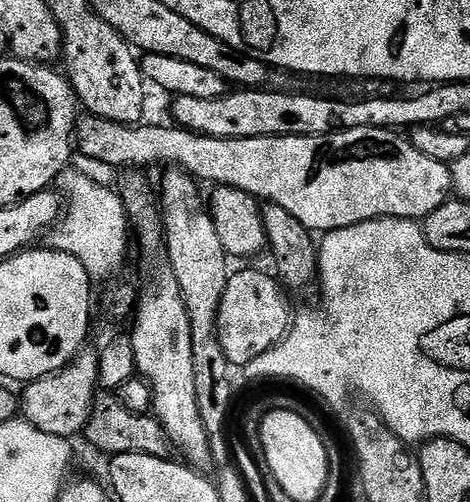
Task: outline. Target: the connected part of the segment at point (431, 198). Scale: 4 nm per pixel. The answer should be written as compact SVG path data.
M84 113L75 124L74 145L91 162L100 162L103 166L131 166L127 168L143 168L139 166L159 166L158 168L174 168L183 170L200 183L211 182L215 186L232 186L241 192L249 192L260 203L272 202L285 212L291 213L294 218L301 220L305 228L312 232L326 232L328 230L340 230L349 228L353 224L361 224L378 218L410 218L422 220L428 218L437 208L441 208L452 197L451 168L448 163L438 162L425 156L425 152L417 152L413 144L402 133L394 130L382 130L381 128L353 128L342 130L336 134L325 136L261 136L260 138L214 138L204 134L194 134L192 130L184 130L182 126L168 124L168 126L147 126L148 124L124 124L121 122L110 122L108 118L99 118L95 114Z

